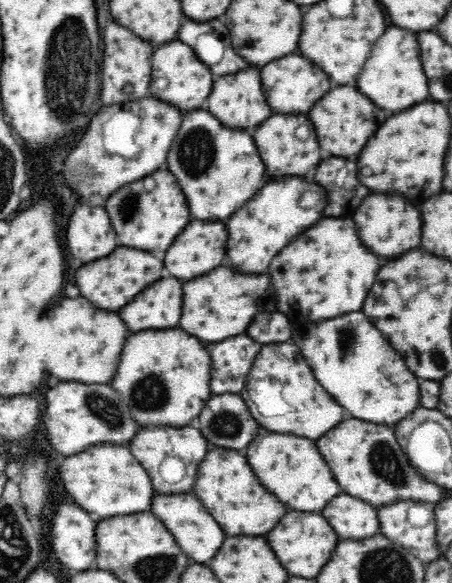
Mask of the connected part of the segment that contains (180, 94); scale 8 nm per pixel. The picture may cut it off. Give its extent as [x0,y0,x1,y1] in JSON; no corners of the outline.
[150,41,214,112]

